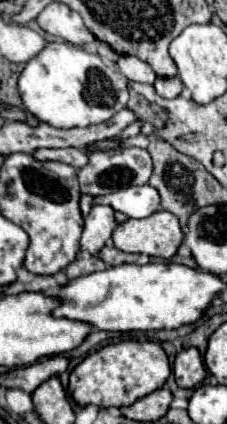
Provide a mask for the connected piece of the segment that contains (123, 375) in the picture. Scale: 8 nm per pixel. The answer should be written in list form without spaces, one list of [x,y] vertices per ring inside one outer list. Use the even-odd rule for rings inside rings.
[[[120,341],[106,345],[88,355],[70,373],[70,393],[78,405],[98,407],[126,407],[136,399],[160,389],[170,375],[170,361],[166,351],[156,341]]]

